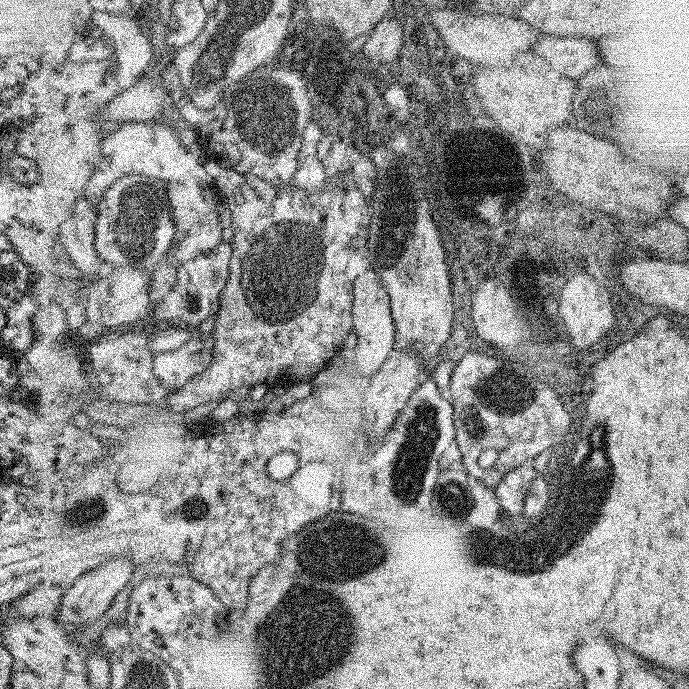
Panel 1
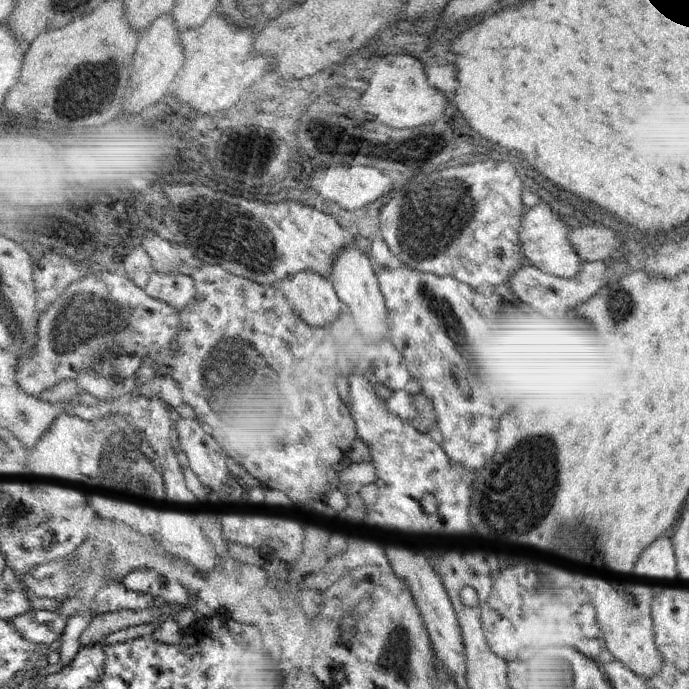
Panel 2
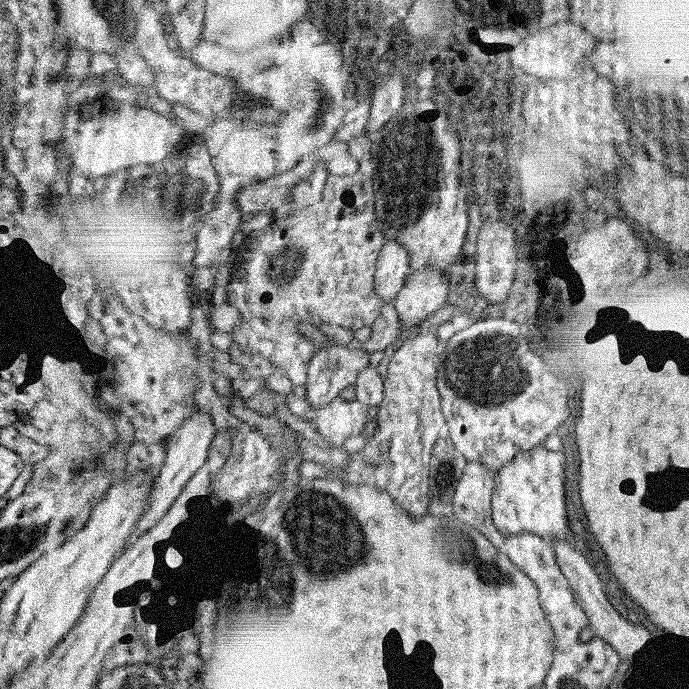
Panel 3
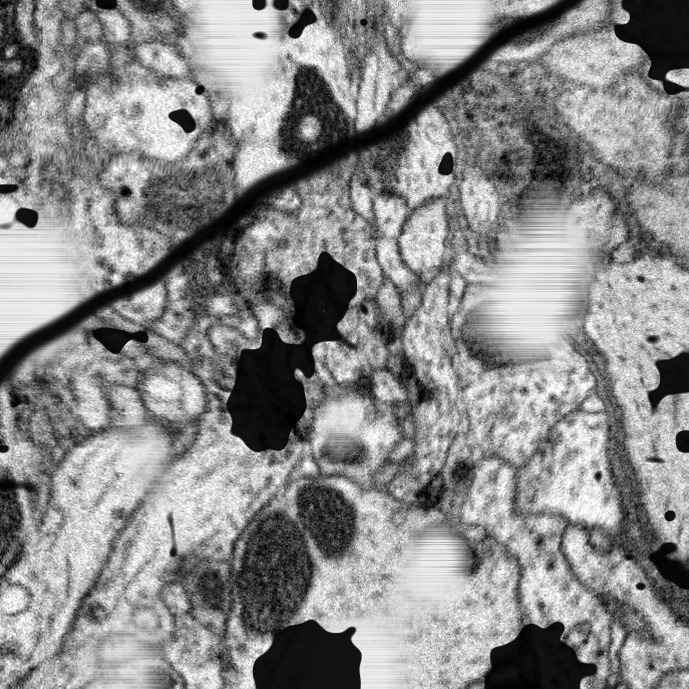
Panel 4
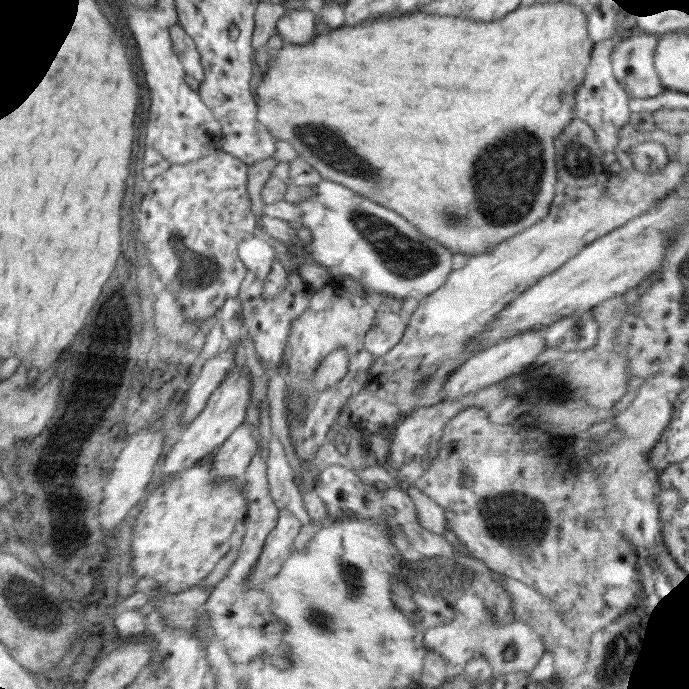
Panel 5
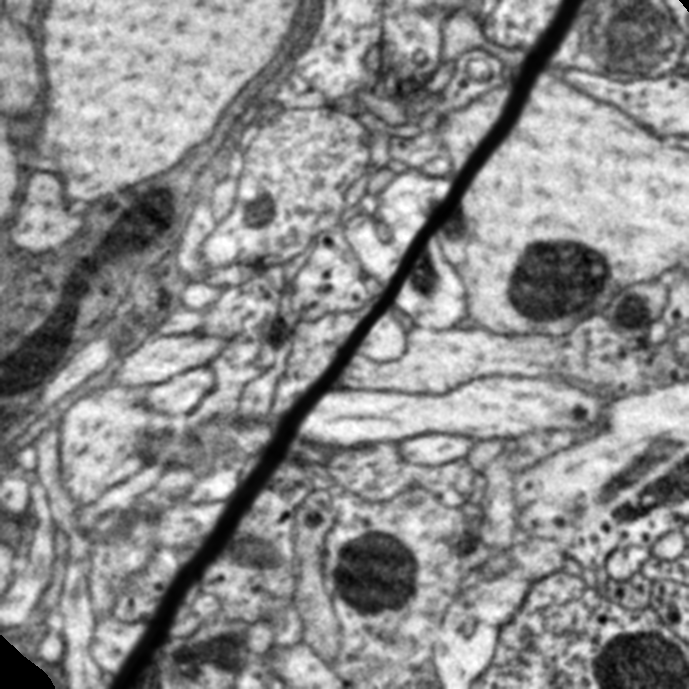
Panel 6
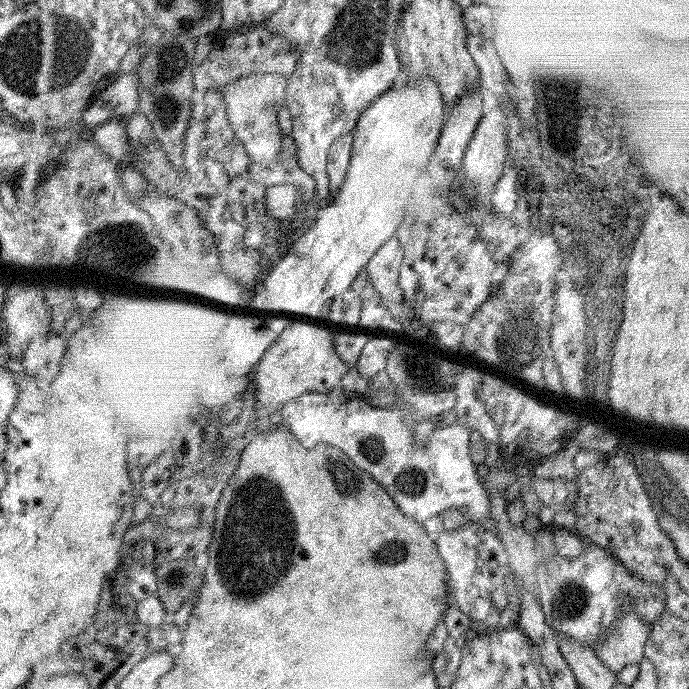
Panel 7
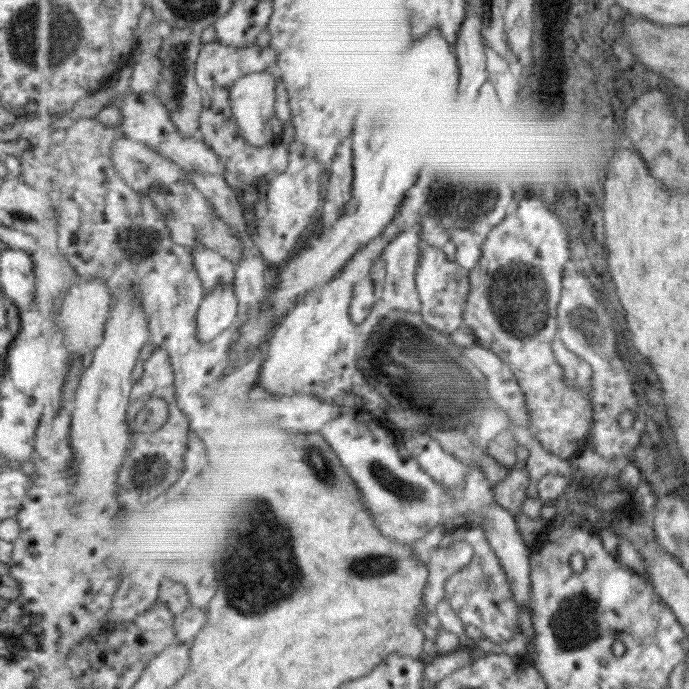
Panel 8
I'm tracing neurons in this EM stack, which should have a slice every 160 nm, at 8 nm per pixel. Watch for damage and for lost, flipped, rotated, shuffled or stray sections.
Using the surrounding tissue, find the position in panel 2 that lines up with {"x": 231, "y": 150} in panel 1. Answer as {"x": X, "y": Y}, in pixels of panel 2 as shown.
{"x": 113, "y": 368}

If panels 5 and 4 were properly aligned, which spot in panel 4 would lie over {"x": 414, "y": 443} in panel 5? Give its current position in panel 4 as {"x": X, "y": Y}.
{"x": 196, "y": 285}

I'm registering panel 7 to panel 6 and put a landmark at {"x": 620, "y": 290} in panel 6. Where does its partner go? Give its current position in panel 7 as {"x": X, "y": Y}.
{"x": 210, "y": 584}

